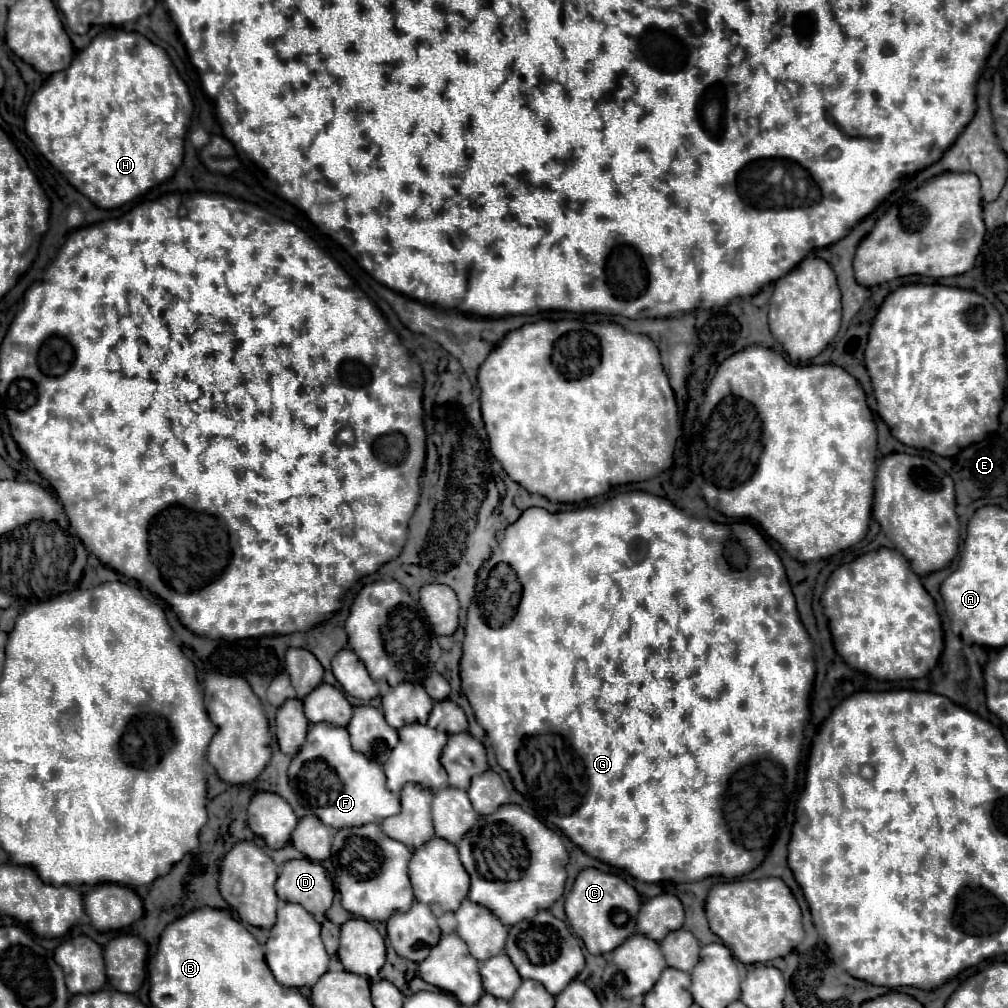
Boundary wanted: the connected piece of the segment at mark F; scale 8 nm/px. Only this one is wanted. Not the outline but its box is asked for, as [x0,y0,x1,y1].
[288,722,400,830]

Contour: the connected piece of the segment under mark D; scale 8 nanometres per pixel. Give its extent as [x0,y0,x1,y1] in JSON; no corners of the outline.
[276,858,334,916]

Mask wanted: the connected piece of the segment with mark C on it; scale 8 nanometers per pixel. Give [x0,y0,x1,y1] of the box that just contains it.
[566,868,642,956]

